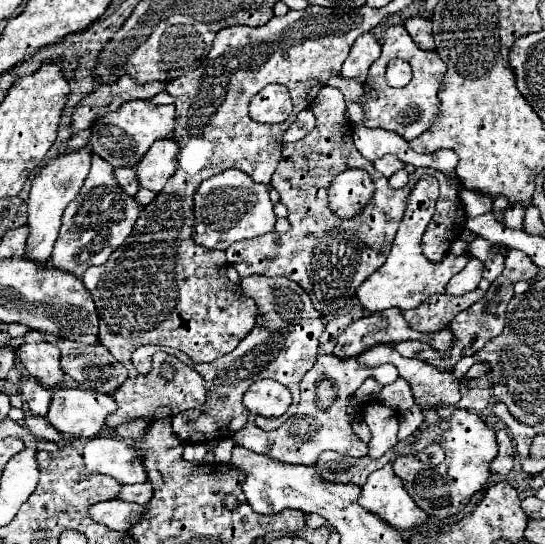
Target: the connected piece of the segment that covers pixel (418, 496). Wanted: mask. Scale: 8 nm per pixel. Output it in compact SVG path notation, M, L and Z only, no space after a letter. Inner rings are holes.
M426 406L426 420L420 426L422 438L416 444L420 444L420 450L424 450L430 442L440 442L440 446L446 452L446 460L434 470L428 470L420 460L416 460L416 456L398 456L398 460L394 462L394 474L400 480L404 480L402 484L406 492L412 496L412 500L416 502L416 506L426 510L430 516L446 520L456 516L470 502L470 498L488 484L490 462L498 452L498 444L496 444L496 432L488 428L482 422L482 418L474 412L456 410L450 420L442 424L438 422L426 434L426 424L432 424L432 420L436 418L438 418L436 408Z

